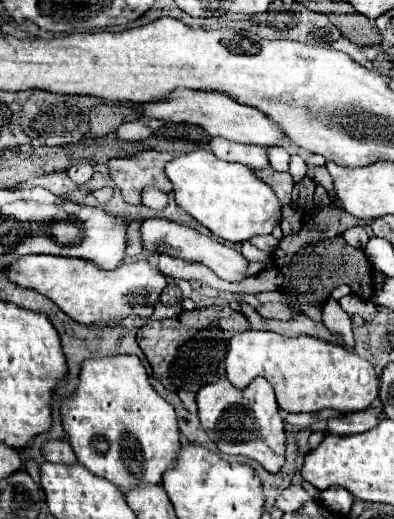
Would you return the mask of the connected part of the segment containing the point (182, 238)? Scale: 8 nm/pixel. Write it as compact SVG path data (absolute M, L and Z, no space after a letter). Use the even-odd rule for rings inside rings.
M141 219L139 223L139 233L141 233L141 241L143 241L143 249L153 251L153 253L165 253L171 257L179 257L191 263L201 263L205 267L209 267L219 279L225 281L241 281L245 279L245 271L247 271L247 259L237 253L235 249L197 233L195 229L191 229L189 225L177 223L177 221L169 221L169 219Z

